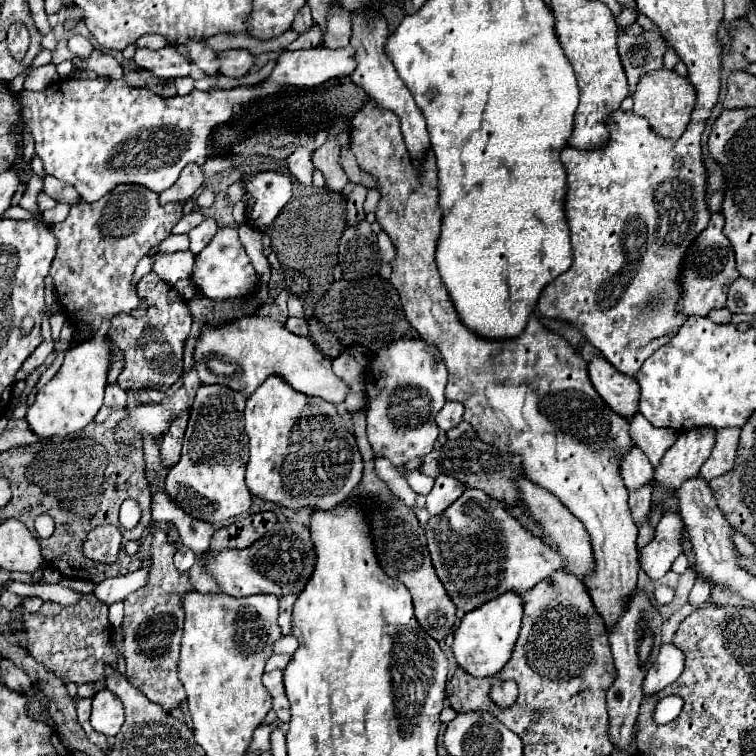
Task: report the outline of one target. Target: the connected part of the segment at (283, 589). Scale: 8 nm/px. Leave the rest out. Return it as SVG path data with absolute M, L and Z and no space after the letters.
M276 522L272 532L264 534L258 542L244 550L222 550L218 556L204 556L206 570L218 580L224 594L230 596L252 596L252 594L274 594L278 598L286 594L300 594L310 580L316 566L316 552L310 538L310 528L298 522Z

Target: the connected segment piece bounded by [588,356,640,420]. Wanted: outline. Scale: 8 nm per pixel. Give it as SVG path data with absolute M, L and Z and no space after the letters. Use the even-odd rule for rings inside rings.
M602 356L594 358L588 364L588 374L590 374L594 388L602 396L602 400L612 410L616 410L616 414L630 420L634 416L634 412L638 412L640 386L636 382L636 378L620 374Z

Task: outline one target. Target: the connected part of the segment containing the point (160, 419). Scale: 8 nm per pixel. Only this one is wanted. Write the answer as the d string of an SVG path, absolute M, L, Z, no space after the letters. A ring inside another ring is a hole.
M144 404L138 408L126 408L128 418L120 422L116 438L120 442L132 442L134 436L142 434L144 438L160 438L170 426L170 412L160 404Z

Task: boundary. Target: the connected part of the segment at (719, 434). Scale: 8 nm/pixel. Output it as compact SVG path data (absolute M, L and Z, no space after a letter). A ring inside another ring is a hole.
M722 428L716 430L716 444L712 448L710 458L700 468L700 478L710 482L716 476L732 470L734 454L736 454L740 437L740 428Z

